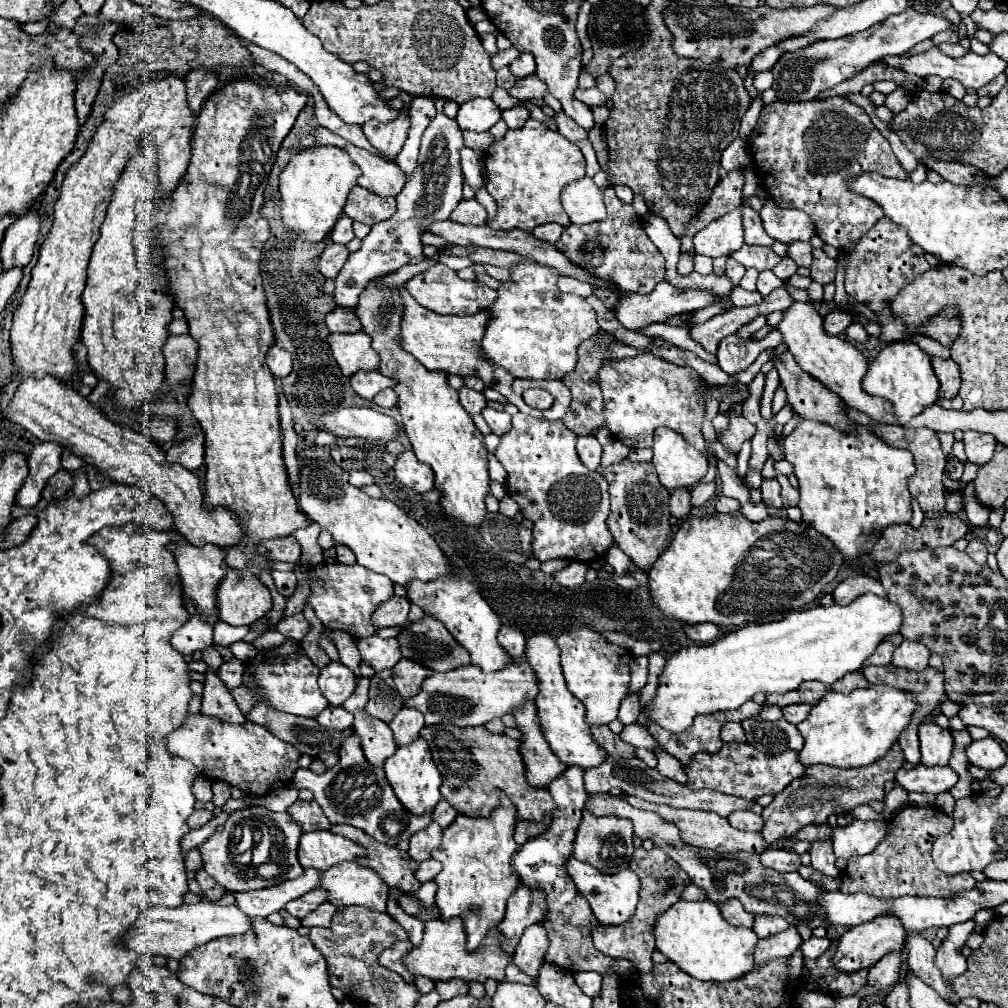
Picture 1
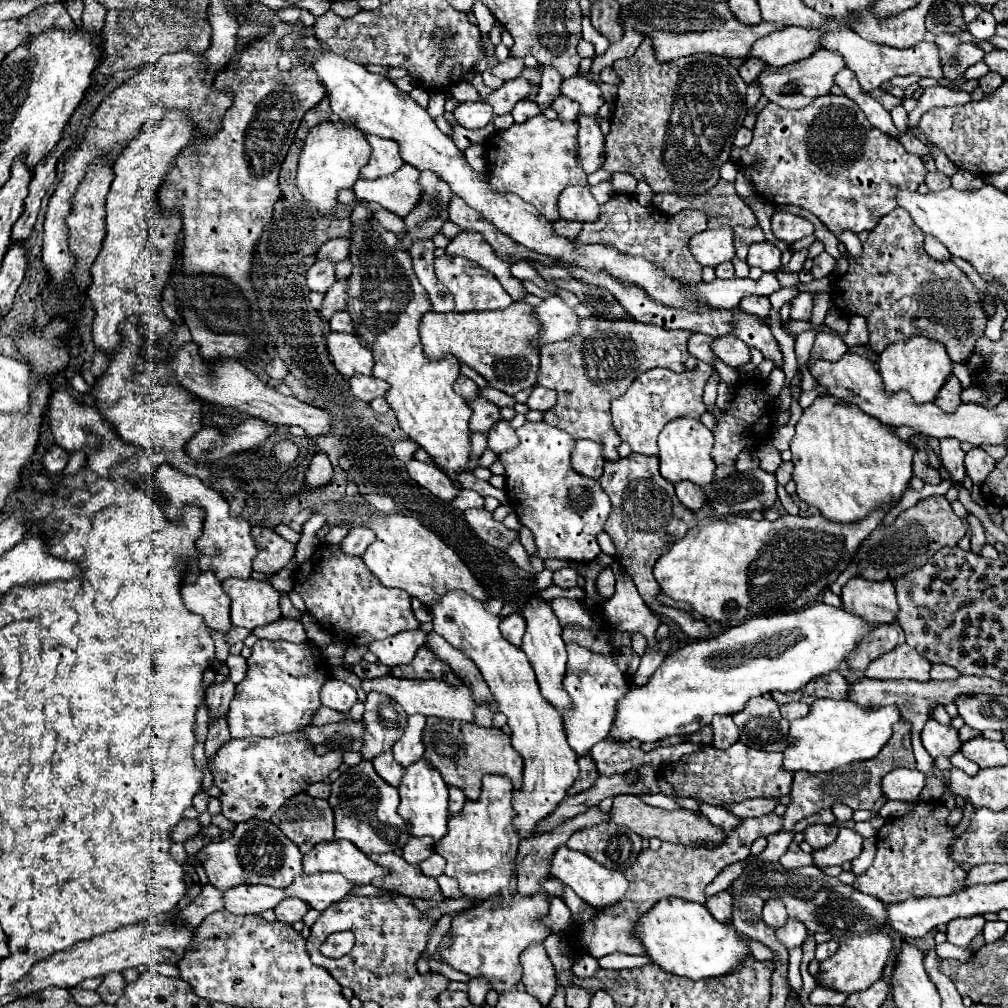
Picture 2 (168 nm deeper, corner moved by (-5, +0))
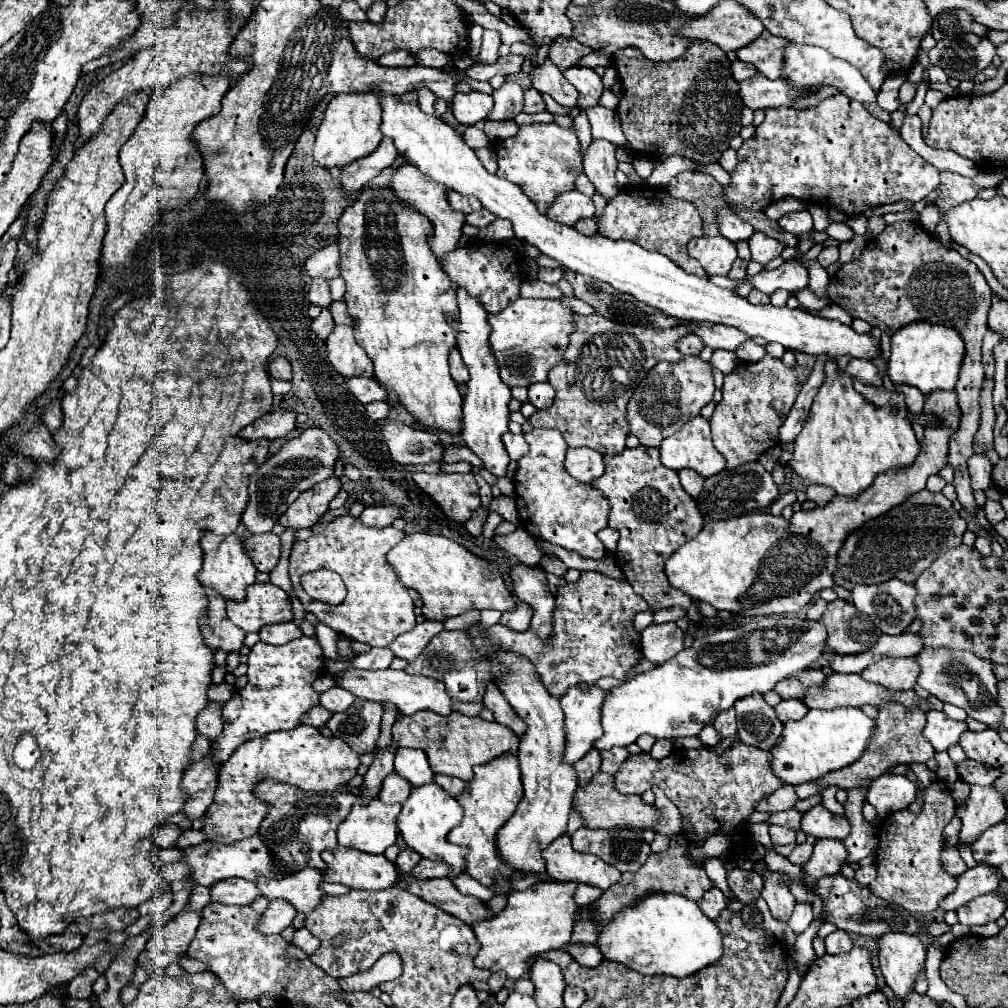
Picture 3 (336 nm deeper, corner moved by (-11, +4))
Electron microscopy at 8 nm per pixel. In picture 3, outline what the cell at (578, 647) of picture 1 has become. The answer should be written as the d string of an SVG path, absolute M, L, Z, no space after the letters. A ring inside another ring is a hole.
M574 686L560 700L566 732L566 750L562 760L566 764L578 762L588 750L592 750L594 740L602 736L600 708L604 698L606 690L594 686Z

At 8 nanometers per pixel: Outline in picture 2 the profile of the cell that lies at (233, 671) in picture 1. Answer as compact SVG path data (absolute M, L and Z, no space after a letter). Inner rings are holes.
M230 680L220 682L220 684L212 684L206 690L206 704L208 704L210 714L212 716L224 716L228 712L228 704L234 698L234 692L236 692L236 686Z

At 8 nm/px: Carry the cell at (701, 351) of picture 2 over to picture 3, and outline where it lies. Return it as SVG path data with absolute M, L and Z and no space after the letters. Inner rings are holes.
M690 334L690 336L684 336L684 338L678 340L678 348L680 348L678 352L682 352L682 354L700 354L704 344L702 344L702 340L698 336Z

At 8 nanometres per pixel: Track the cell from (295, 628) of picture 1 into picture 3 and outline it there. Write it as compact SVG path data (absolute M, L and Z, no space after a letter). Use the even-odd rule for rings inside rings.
M286 622L286 624L270 624L270 626L262 628L262 630L258 632L258 636L260 636L262 642L278 646L278 644L288 644L288 642L300 638L300 636L302 636L302 630L300 630L294 622Z

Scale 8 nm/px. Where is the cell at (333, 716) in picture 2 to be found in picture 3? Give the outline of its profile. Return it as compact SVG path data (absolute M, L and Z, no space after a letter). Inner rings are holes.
M314 706L314 708L308 710L306 716L302 716L300 720L302 720L302 724L310 724L310 726L314 726L314 728L322 728L322 726L328 722L330 716L332 716L332 714L326 712L326 708Z

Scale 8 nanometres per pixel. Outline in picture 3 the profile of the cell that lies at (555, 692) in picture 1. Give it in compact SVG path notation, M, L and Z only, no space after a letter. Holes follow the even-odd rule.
M516 564L510 570L510 580L514 586L514 596L534 608L534 618L530 626L538 632L538 636L550 636L554 596L548 590L546 572L542 572L542 568L538 566Z

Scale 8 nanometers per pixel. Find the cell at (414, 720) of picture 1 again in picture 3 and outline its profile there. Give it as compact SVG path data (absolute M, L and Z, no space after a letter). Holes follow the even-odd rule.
M398 748L396 752L396 774L400 774L404 780L408 780L414 788L432 782L434 772L428 766L426 754L418 752L414 748Z

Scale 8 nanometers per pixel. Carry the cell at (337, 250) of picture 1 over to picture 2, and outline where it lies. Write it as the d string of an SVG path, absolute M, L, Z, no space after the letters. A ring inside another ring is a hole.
M316 260L306 272L306 284L314 292L326 292L336 280L334 260Z

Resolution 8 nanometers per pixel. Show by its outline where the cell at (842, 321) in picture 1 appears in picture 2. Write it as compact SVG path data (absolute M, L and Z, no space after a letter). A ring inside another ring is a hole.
M820 332L812 346L812 358L824 356L826 360L838 360L846 350L848 346L838 332Z

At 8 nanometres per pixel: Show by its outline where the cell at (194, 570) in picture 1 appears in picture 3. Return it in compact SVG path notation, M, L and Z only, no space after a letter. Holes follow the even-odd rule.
M206 590L208 594L208 614L206 622L202 622L202 636L212 650L222 650L226 654L238 652L242 648L244 632L234 626L226 616L226 600L218 596L214 590Z

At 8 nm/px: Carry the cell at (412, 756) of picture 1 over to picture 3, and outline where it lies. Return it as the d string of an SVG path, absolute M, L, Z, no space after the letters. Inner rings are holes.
M430 782L422 788L414 788L410 798L406 800L406 804L402 806L400 814L398 814L398 830L406 842L408 848L416 850L422 858L430 858L430 860L438 860L444 862L452 868L448 878L458 878L466 868L466 848L454 846L446 840L448 832L462 820L462 806L458 804L458 800L454 800L452 796L446 796L446 792L442 792L442 788L438 788L438 784Z

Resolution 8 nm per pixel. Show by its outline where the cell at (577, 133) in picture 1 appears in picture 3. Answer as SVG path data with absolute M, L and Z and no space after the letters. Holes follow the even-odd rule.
M546 58L542 64L536 64L536 68L530 72L530 80L538 92L552 96L560 106L576 106L578 92L574 92L574 86L562 76L550 58Z

